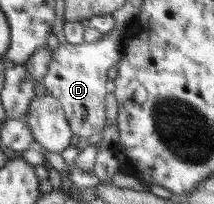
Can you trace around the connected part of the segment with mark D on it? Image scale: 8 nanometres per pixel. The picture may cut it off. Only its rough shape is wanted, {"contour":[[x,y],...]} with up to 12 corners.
{"contour":[[124,30],[53,51],[42,83],[80,139],[106,125]]}

